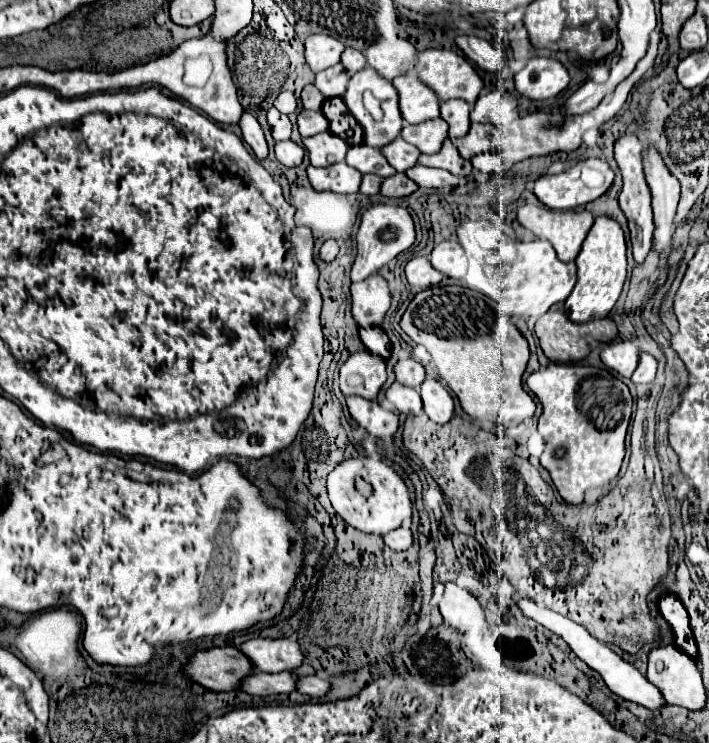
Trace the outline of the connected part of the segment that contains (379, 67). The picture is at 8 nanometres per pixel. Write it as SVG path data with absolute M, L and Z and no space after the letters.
M406 40L398 44L374 42L364 52L364 56L368 66L374 68L386 80L394 80L396 76L408 74L416 66L416 48Z

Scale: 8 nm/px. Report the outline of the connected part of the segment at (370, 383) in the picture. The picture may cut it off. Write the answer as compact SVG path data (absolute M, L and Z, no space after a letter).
M366 350L352 354L340 368L340 390L344 396L362 396L366 400L376 400L382 384L386 382L386 364L380 356L372 356Z

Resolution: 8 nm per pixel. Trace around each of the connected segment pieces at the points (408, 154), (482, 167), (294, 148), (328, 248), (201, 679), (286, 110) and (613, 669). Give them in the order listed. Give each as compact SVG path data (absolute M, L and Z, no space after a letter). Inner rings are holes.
M400 136L394 142L390 142L384 148L380 148L380 152L388 160L388 164L396 168L396 172L406 172L408 168L416 166L418 156L420 156L420 150L416 150L412 144L408 144Z
M484 152L484 154L476 154L470 158L472 166L480 172L486 174L504 174L506 166L502 162L502 156L498 152Z
M284 140L284 142L276 142L274 146L276 152L276 160L288 168L292 166L300 166L302 158L304 158L304 148L294 144L292 140Z
M326 240L320 248L320 258L326 260L326 262L332 262L338 254L338 242L336 240Z
M232 646L200 650L182 666L184 676L214 692L236 690L240 680L252 672L250 660Z
M280 92L280 96L274 100L274 106L282 112L282 114L290 114L296 110L296 98L292 92Z
M524 600L524 602L522 602L522 612L524 612L524 616L540 622L540 624L546 626L548 630L552 630L554 634L558 634L560 638L564 638L564 640L568 642L568 646L572 648L572 652L574 652L582 662L586 662L592 670L596 670L596 672L602 676L602 680L606 682L606 686L608 686L614 694L618 694L620 698L624 698L624 700L628 700L628 702L634 702L634 704L640 704L640 706L648 708L648 710L660 710L660 708L666 706L666 700L664 700L664 696L660 694L660 690L658 690L646 676L642 676L642 674L636 670L636 666L632 666L630 662L626 662L622 656L618 656L612 648L608 648L608 646L602 644L600 640L592 638L592 636L586 632L584 626L580 626L580 624L572 622L570 618L560 616L560 614L556 614L556 612L544 608L544 606L538 606L538 604L532 602L532 600Z

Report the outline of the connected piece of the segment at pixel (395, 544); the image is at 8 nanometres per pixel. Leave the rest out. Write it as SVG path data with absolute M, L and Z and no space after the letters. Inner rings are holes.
M396 528L388 534L382 536L386 546L390 546L392 550L408 550L412 546L412 532L410 528Z

